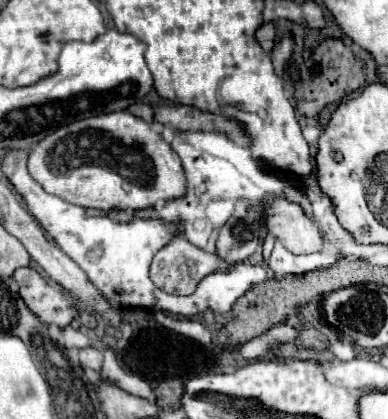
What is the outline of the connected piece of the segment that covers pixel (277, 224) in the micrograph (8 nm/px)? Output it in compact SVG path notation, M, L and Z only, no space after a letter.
M274 199L266 207L268 231L292 253L308 255L324 249L326 237L320 233L298 203L288 199Z

